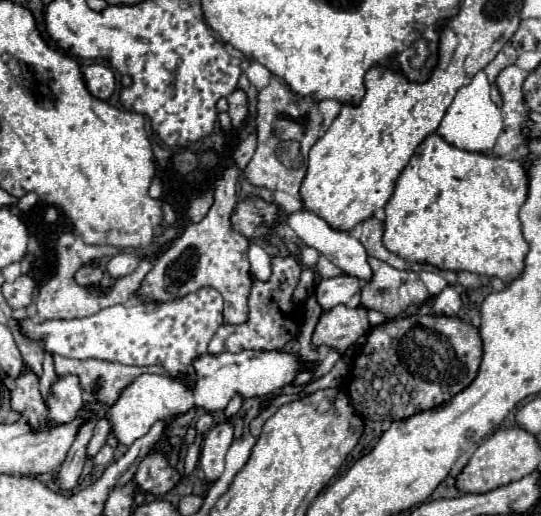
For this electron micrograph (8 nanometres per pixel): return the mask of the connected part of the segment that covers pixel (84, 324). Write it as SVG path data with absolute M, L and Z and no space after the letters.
M204 287L192 295L186 295L184 299L178 299L176 303L134 303L132 307L114 305L108 309L102 309L100 313L94 313L84 319L50 319L42 323L34 323L30 317L18 319L18 327L24 337L32 341L40 341L44 345L46 353L62 355L70 359L104 359L104 361L118 361L124 365L160 365L164 367L172 377L194 377L192 361L206 353L208 343L216 329L222 325L222 299L218 291L212 291L210 287Z

